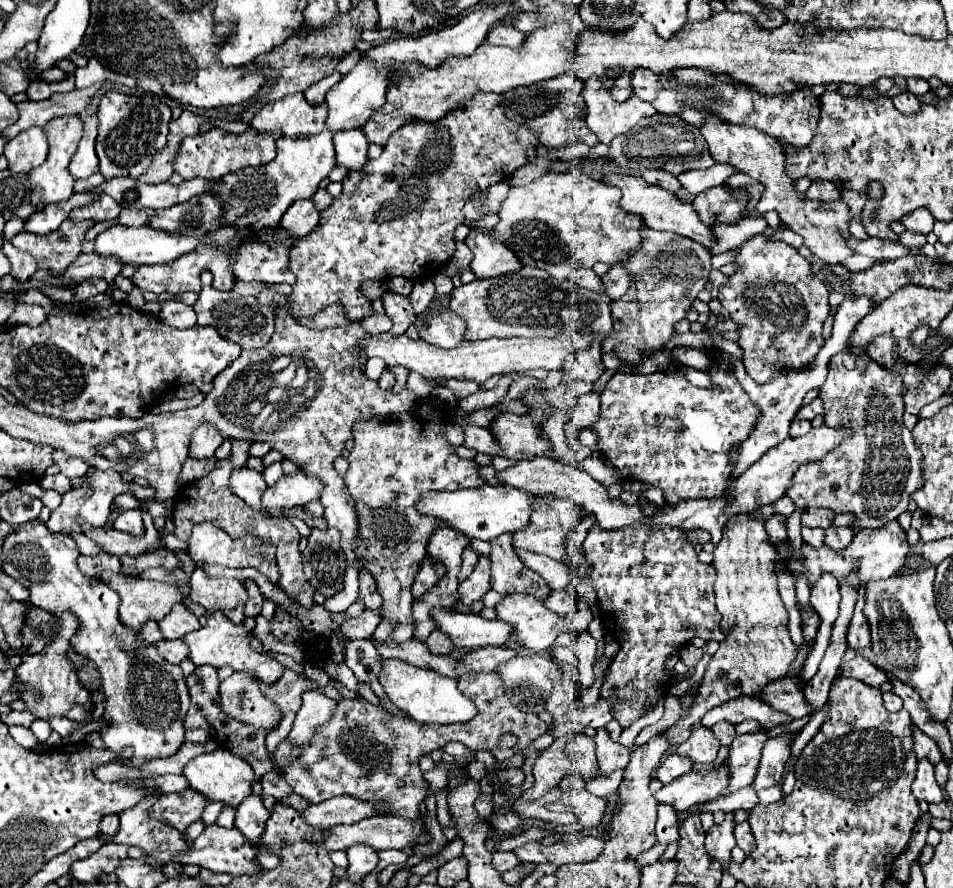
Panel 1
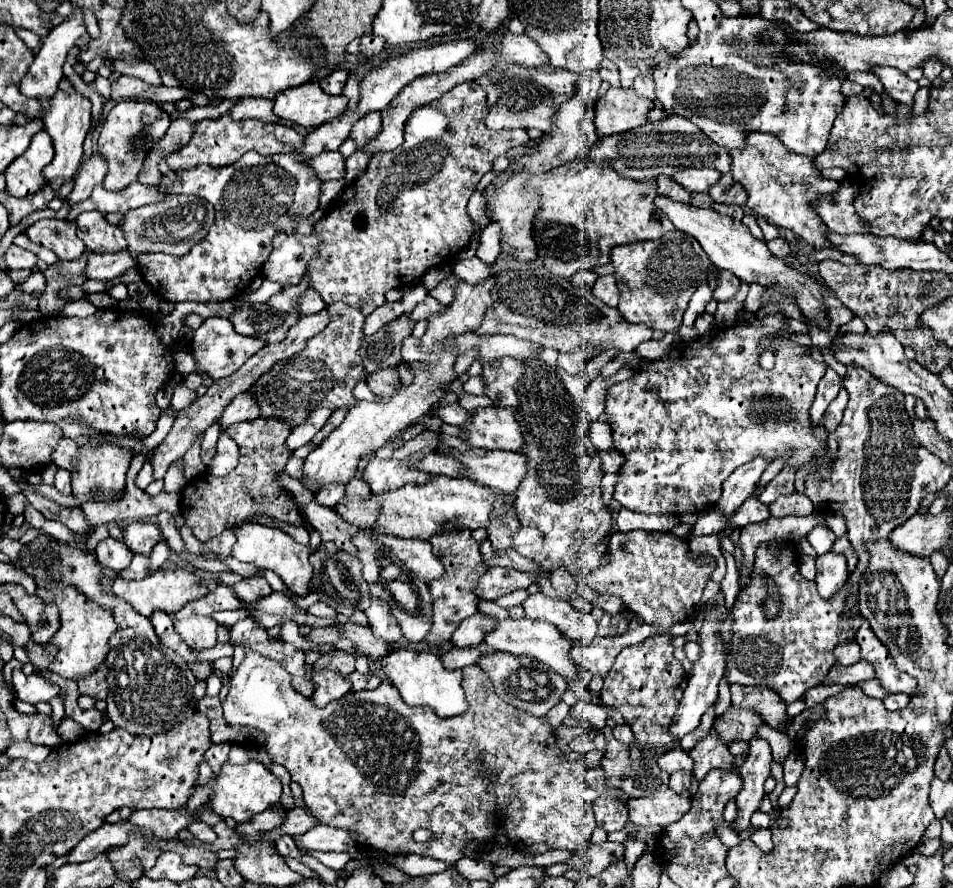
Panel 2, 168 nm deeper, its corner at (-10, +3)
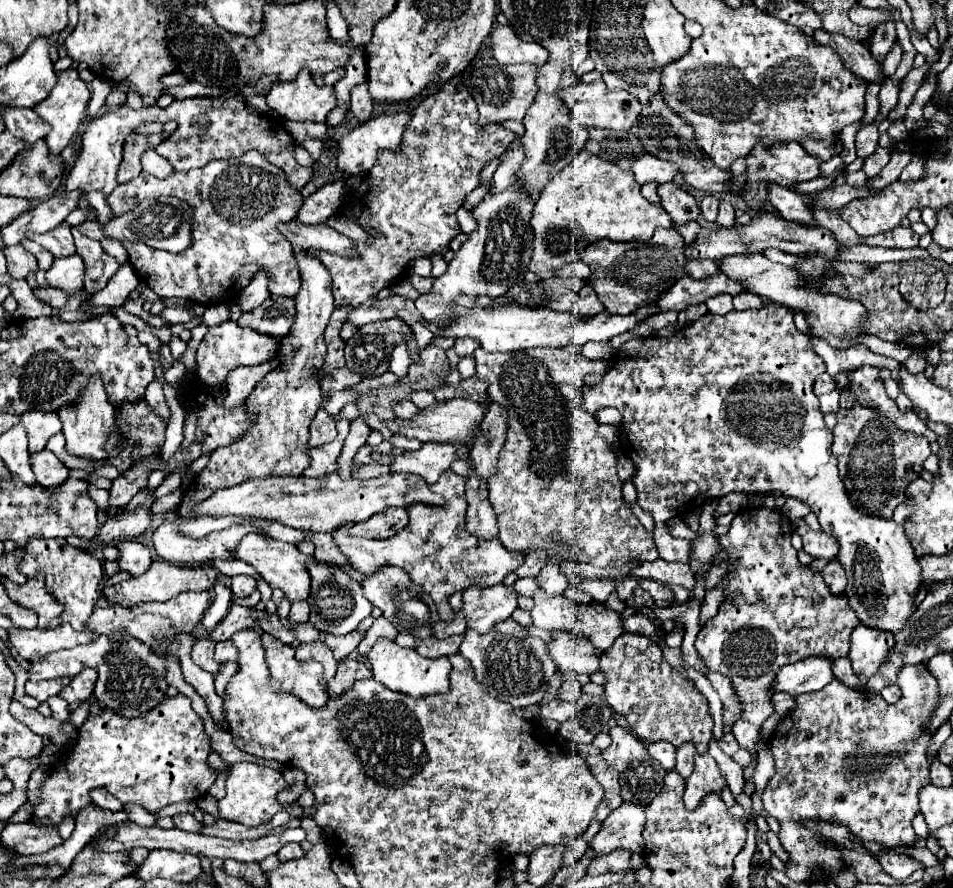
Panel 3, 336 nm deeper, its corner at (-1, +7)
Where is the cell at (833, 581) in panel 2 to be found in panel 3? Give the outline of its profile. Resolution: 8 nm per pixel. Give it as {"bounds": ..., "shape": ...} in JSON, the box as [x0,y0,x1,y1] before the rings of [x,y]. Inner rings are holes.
{"bounds":[791,518,839,560],"shape":[[[795,518],[791,522],[795,526],[795,532],[803,538],[803,550],[813,556],[813,558],[825,558],[825,560],[831,560],[837,556],[839,552],[839,544],[835,542],[835,538],[827,536],[825,532],[813,532],[805,518]]]}

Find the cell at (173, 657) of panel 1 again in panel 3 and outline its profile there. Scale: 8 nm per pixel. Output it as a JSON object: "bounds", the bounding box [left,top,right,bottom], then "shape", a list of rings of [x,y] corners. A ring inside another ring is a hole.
{"bounds":[215,640,237,662],"shape":[[[231,640],[217,642],[217,646],[215,646],[215,660],[227,662],[227,660],[235,660],[235,656],[237,656],[237,652],[235,652],[235,646],[231,644]]]}

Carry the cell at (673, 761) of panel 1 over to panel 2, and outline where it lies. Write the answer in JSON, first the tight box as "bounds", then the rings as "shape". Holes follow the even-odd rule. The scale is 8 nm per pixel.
{"bounds":[658,746,692,774],"shape":[[[674,746],[668,752],[660,754],[658,766],[670,774],[676,770],[692,770],[692,758],[680,746]]]}

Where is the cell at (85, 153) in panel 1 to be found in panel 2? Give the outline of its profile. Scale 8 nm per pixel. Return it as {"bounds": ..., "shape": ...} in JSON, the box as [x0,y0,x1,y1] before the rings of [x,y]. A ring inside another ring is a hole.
{"bounds":[68,154,106,208],"shape":[[[94,154],[88,162],[84,162],[80,166],[80,174],[76,176],[76,182],[74,182],[74,190],[68,194],[68,200],[70,200],[70,208],[82,200],[86,200],[90,194],[92,194],[92,188],[98,186],[106,176],[106,164],[104,160]]]}

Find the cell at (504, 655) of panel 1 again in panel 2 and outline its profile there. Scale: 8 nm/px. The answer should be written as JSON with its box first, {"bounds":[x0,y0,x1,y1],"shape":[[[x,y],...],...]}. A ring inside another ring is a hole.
{"bounds":[440,648,482,670],"shape":[[[452,648],[450,652],[442,654],[440,660],[444,664],[444,668],[448,670],[456,670],[456,668],[466,668],[476,664],[476,660],[482,656],[480,648]]]}

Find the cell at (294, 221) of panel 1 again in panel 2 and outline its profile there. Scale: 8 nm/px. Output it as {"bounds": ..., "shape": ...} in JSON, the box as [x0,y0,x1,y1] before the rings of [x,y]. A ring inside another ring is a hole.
{"bounds":[262,216,320,288],"shape":[[[298,216],[298,228],[292,234],[278,234],[274,240],[274,250],[268,258],[268,272],[262,272],[266,280],[278,282],[282,288],[296,286],[312,256],[318,252],[320,240],[314,236],[314,226],[310,218]]]}

